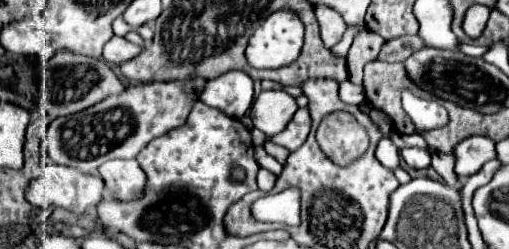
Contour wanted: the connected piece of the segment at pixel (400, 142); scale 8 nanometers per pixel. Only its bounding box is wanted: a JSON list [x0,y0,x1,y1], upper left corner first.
[390,132,435,154]

